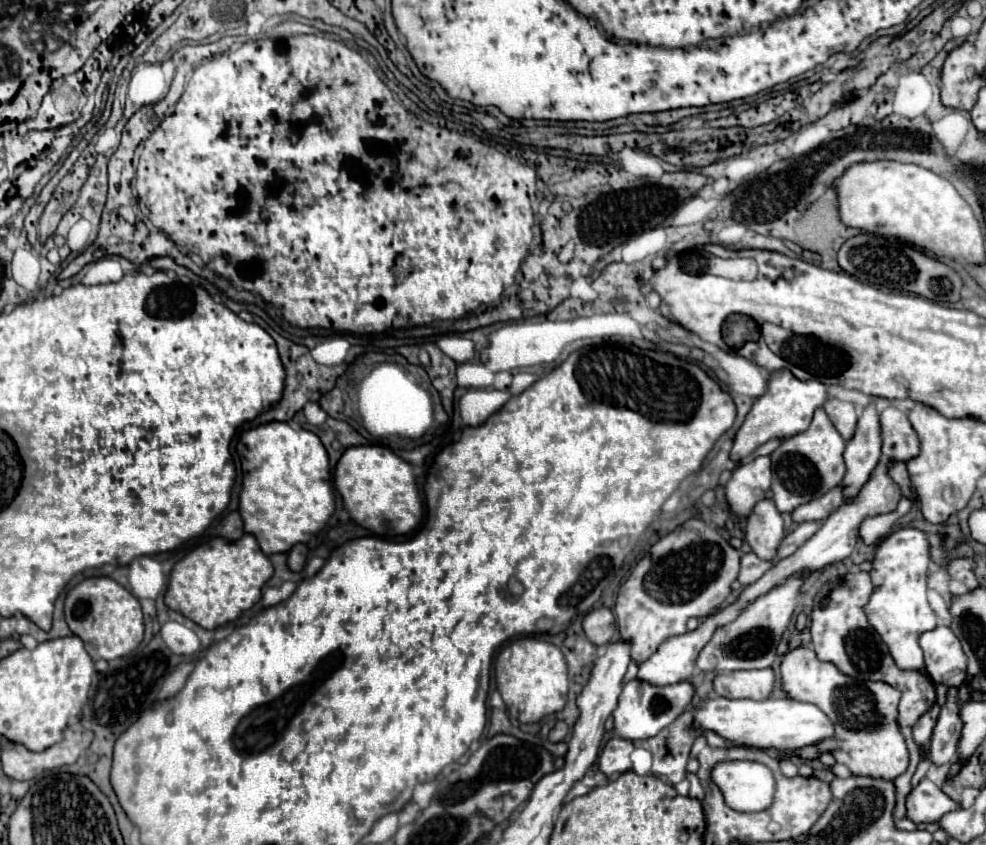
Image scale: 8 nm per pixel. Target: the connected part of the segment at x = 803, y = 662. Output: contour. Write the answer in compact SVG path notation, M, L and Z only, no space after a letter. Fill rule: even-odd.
M797 647L783 657L781 677L783 689L791 699L821 707L829 719L833 719L837 731L837 739L827 739L825 743L805 747L805 751L795 751L799 757L815 759L817 755L829 751L837 763L847 765L855 775L887 781L893 781L907 769L909 751L905 739L901 739L901 733L897 731L897 703L901 699L901 691L889 687L887 683L853 683L853 679L845 679L833 663L819 661L815 651L809 647ZM877 701L885 703L879 707Z

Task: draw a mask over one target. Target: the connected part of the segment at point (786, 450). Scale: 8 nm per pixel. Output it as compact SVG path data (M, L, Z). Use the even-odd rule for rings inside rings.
M817 409L807 431L785 439L771 453L771 463L773 463L771 491L773 491L775 507L781 513L791 513L795 507L815 497L821 497L829 489L837 487L845 475L843 449L845 449L845 439L841 439L827 413L823 409Z

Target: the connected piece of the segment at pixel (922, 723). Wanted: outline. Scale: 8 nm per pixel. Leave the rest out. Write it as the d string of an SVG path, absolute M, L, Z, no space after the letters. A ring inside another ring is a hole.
M933 705L913 727L913 737L915 737L915 743L921 747L923 743L927 743L931 739L931 733L933 733L933 727L937 723L937 717L939 717L939 705Z

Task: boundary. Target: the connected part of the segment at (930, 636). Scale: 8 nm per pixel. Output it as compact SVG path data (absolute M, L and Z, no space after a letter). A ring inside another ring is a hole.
M937 627L921 635L919 643L925 651L929 677L935 683L959 689L967 677L967 655L963 653L957 635L949 627Z

